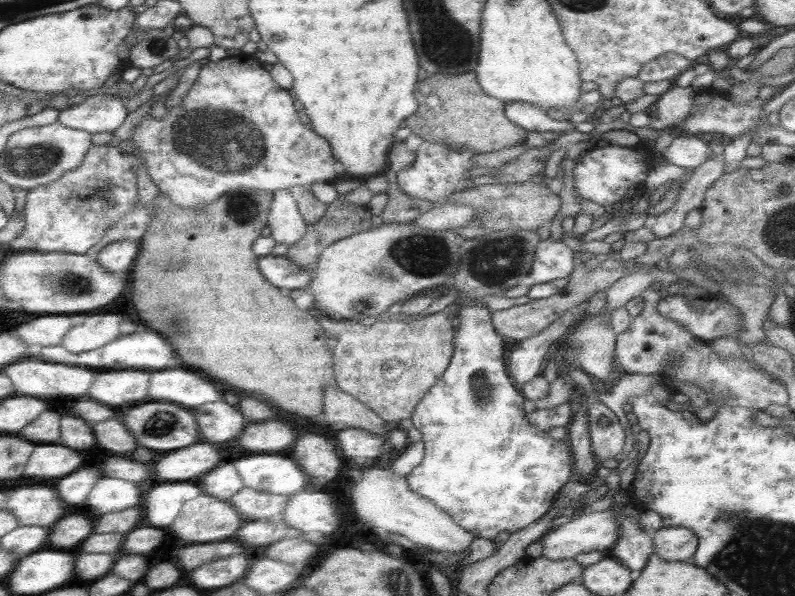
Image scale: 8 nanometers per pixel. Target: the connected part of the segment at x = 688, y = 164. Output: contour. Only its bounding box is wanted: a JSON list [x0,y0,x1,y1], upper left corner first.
[661,133,709,169]

